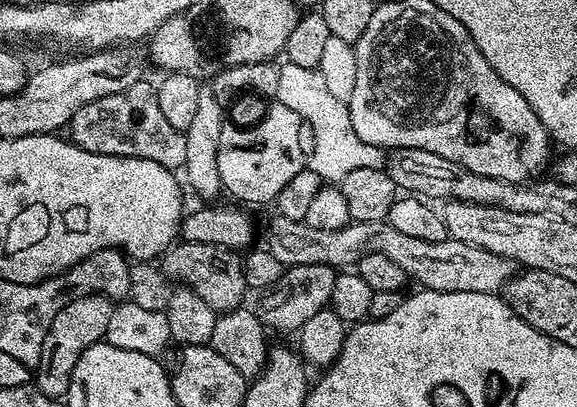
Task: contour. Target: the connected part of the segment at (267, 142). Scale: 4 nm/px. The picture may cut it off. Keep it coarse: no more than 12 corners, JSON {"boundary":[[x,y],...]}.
{"boundary":[[276,101],[227,121],[217,171],[232,200],[270,204],[305,168],[304,121]]}

